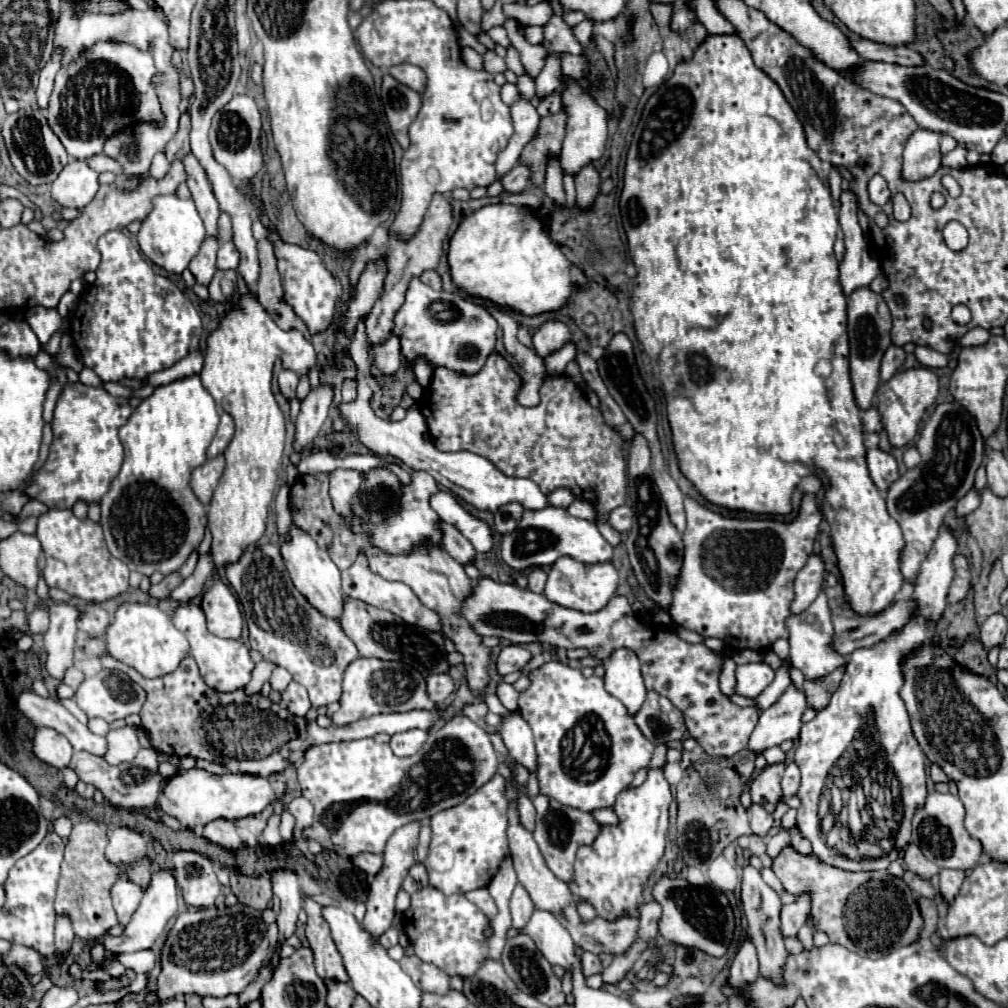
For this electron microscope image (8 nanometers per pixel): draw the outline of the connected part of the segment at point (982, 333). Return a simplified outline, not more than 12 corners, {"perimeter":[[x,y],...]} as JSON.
{"perimeter":[[981,327],[969,329],[957,339],[959,347],[983,345],[989,331]]}

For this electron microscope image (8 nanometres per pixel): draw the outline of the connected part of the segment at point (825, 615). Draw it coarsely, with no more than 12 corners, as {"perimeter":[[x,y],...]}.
{"perimeter":[[825,593],[785,621],[789,661],[807,679],[847,665],[831,649]]}

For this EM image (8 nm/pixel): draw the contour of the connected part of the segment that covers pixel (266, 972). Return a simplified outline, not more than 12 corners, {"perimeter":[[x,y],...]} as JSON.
{"perimeter":[[279,955],[259,973],[259,977],[239,995],[241,1005],[259,999],[261,987],[271,977],[271,967]]}

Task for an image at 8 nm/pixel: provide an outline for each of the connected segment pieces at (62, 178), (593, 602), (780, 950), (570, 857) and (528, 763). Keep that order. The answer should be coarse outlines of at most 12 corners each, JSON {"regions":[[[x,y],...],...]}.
{"regions":[[[71,161],[51,185],[63,207],[85,207],[99,189],[87,161]],[[613,563],[551,565],[543,595],[583,613],[615,595]],[[751,865],[741,903],[761,973],[781,981],[781,899]],[[535,795],[533,837],[557,879],[575,879],[577,849],[603,825],[591,813]],[[509,713],[499,725],[509,755],[537,769],[531,727]]]}

